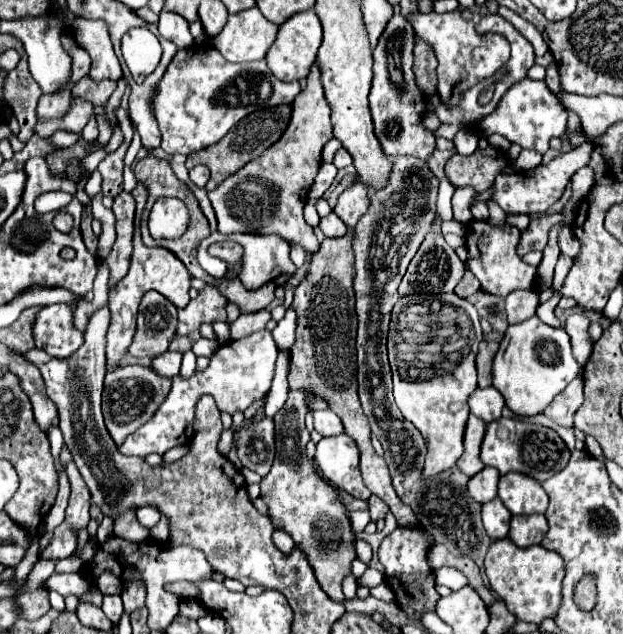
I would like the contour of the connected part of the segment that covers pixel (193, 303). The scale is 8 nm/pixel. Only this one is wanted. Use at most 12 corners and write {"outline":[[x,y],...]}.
{"outline":[[207,283],[179,309],[179,335],[227,321],[225,295]]}

